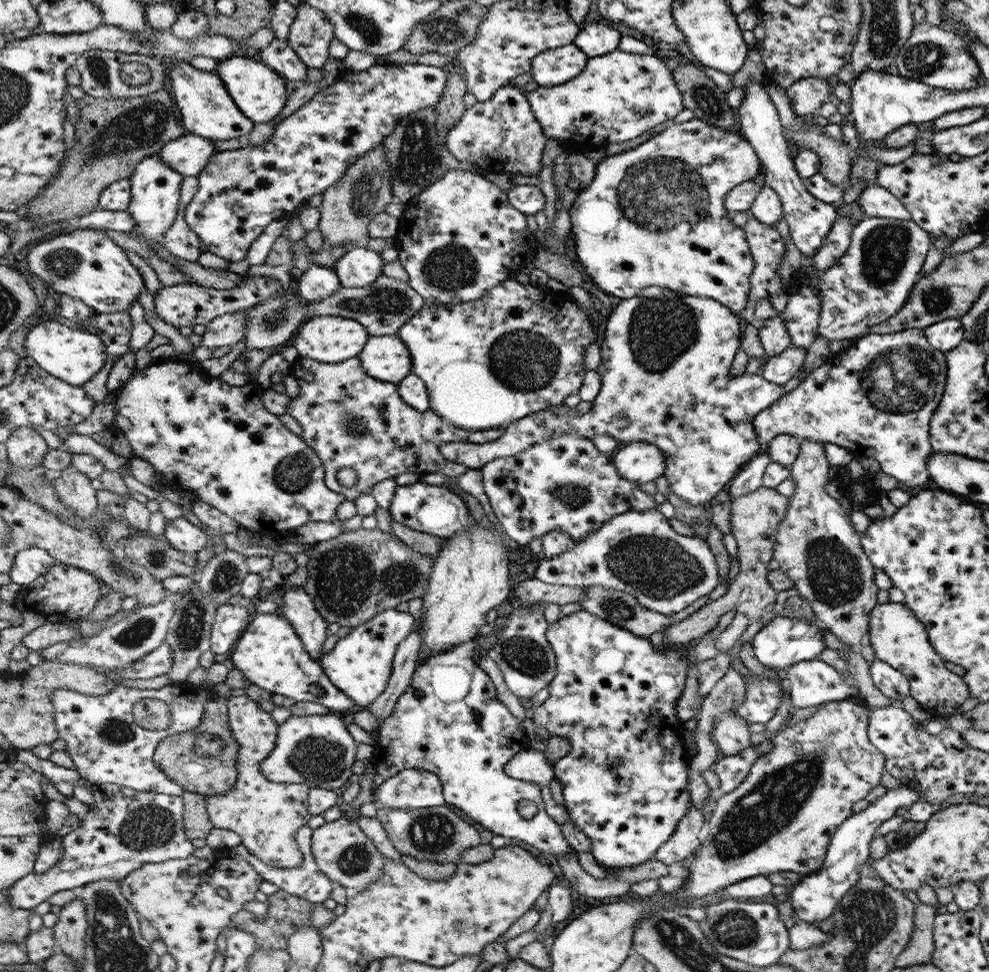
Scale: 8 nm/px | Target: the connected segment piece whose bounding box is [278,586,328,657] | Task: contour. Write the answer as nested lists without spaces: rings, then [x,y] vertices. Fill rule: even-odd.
[[[291,586],[285,591],[283,601],[278,615],[295,626],[307,652],[319,657],[328,632],[328,621],[316,609],[314,598],[306,590]]]

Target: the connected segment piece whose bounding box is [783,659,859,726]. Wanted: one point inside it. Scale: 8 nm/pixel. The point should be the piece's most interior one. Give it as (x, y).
(813, 682)

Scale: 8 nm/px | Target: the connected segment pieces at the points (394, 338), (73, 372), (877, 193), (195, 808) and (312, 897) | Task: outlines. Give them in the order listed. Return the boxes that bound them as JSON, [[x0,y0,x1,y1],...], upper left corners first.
[[357,334,411,385],[24,317,106,387],[858,184,911,220],[181,791,213,840],[233,825,335,904]]

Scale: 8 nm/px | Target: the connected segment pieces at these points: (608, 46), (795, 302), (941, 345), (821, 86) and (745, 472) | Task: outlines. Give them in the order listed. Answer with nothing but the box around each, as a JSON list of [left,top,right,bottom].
[[574,23,622,58],[778,285,820,349],[923,318,964,353],[785,77,832,118],[729,451,772,498]]

